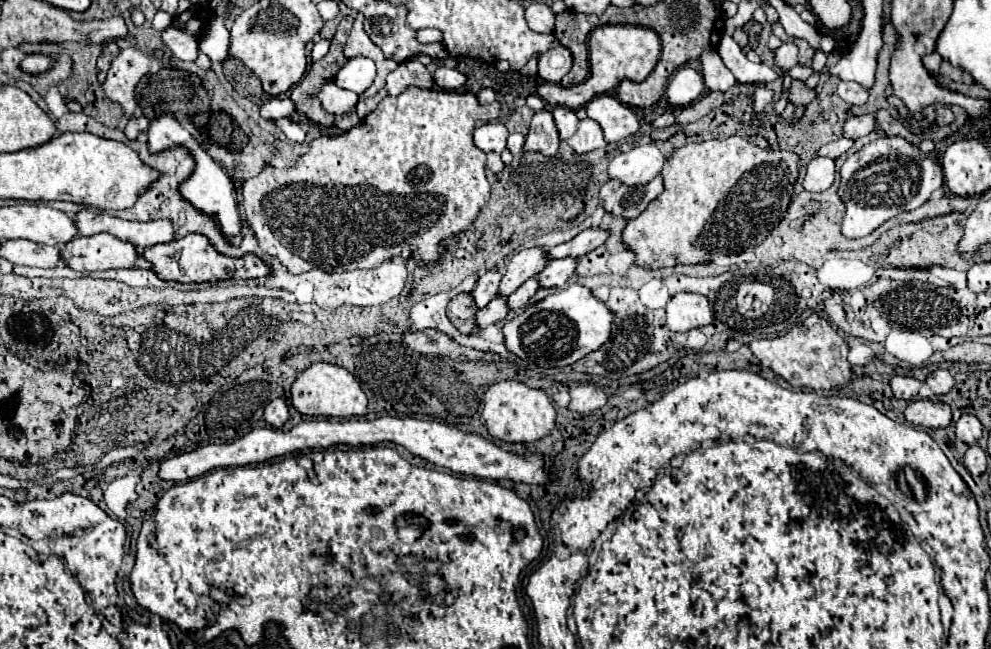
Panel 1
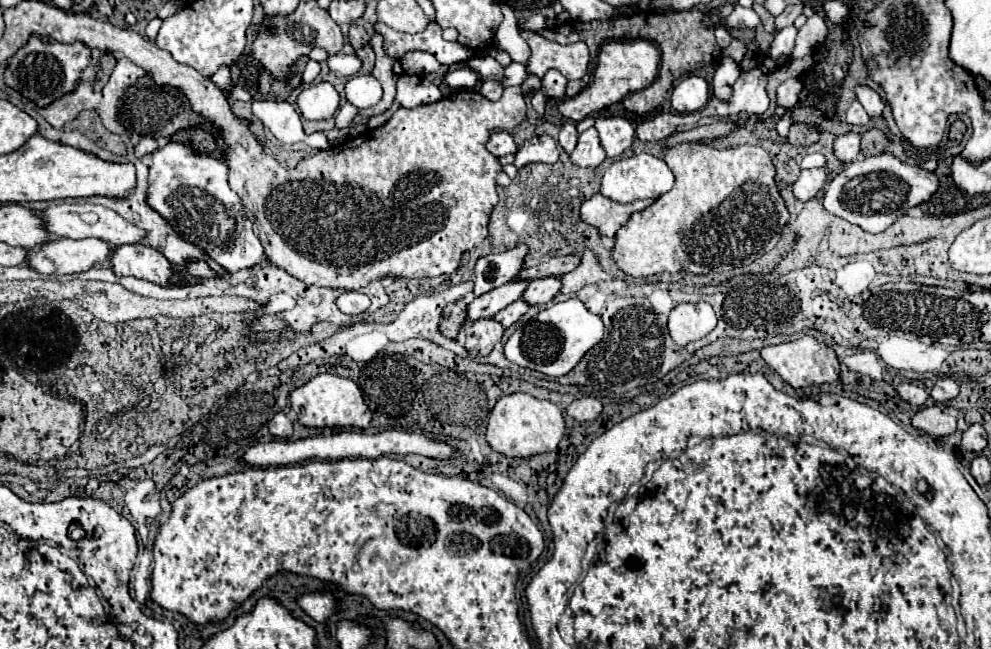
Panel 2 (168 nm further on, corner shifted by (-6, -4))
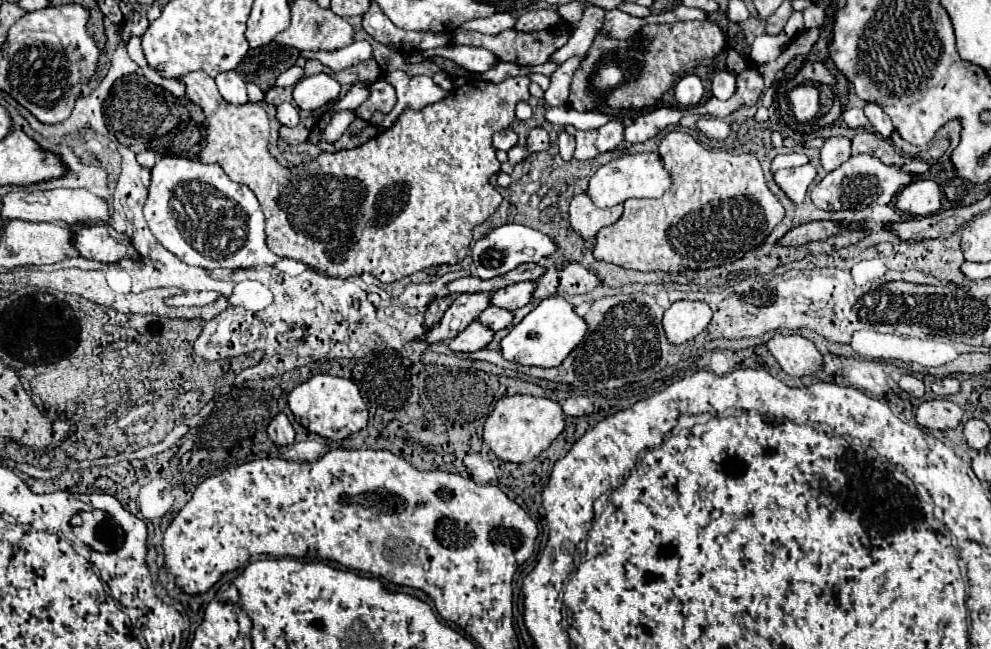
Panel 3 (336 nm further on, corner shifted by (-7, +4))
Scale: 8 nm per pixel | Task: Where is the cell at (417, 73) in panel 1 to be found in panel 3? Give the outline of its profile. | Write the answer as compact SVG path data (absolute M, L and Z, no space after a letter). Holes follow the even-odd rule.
M388 72L384 78L390 86L394 86L396 96L398 96L398 104L382 122L384 128L392 128L404 110L408 110L408 108L422 110L434 102L440 102L442 98L446 98L450 94L450 92L442 90L440 86L436 86L430 76L410 78L406 72Z

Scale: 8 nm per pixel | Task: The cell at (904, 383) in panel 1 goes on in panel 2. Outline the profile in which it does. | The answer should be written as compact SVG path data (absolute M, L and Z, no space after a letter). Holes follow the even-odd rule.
M901 382L897 386L897 392L899 392L901 400L909 402L911 406L923 406L925 400L927 400L927 396L929 396L921 386L917 386L913 382Z

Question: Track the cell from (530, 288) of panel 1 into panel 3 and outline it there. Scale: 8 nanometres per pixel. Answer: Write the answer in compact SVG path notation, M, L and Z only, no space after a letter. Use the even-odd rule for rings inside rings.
M488 306L488 308L480 314L478 322L484 324L484 326L488 326L490 330L498 332L498 330L506 328L506 326L512 322L512 312L504 310L504 308L498 308L498 306Z

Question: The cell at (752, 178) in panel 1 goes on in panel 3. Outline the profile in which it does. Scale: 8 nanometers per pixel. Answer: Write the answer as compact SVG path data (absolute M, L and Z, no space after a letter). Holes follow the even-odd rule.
M672 130L668 132L662 140L660 140L660 158L664 160L666 164L666 170L670 172L670 178L672 178L672 186L658 198L658 200L626 200L624 202L624 212L620 216L618 222L606 226L606 228L600 228L598 230L598 236L596 236L596 244L594 244L594 250L592 250L592 256L596 260L602 260L602 262L610 262L610 264L616 264L616 266L622 266L622 268L630 268L630 270L640 270L640 272L682 272L682 270L706 270L706 268L716 268L716 266L722 266L722 264L730 264L730 262L736 262L738 258L742 258L744 254L756 250L764 240L766 236L772 232L772 228L776 224L782 222L784 218L784 208L782 204L776 200L776 196L768 190L766 186L766 180L764 180L764 174L762 174L762 166L758 162L758 158L754 154L730 154L730 152L714 152L712 148L704 148L702 144L698 144L688 132L682 132L682 130Z

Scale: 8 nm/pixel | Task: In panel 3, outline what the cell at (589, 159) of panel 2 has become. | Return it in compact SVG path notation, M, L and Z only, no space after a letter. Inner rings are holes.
M588 130L588 132L576 132L576 152L574 158L578 160L590 160L598 156L598 150L594 146L596 142L596 130Z

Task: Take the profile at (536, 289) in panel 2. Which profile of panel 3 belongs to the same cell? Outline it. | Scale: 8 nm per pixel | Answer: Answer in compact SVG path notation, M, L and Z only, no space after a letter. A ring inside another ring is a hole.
M518 282L518 284L510 284L506 288L500 288L498 292L492 292L490 296L490 304L504 308L504 310L516 310L526 306L532 300L532 292L534 292L536 284L534 282Z

